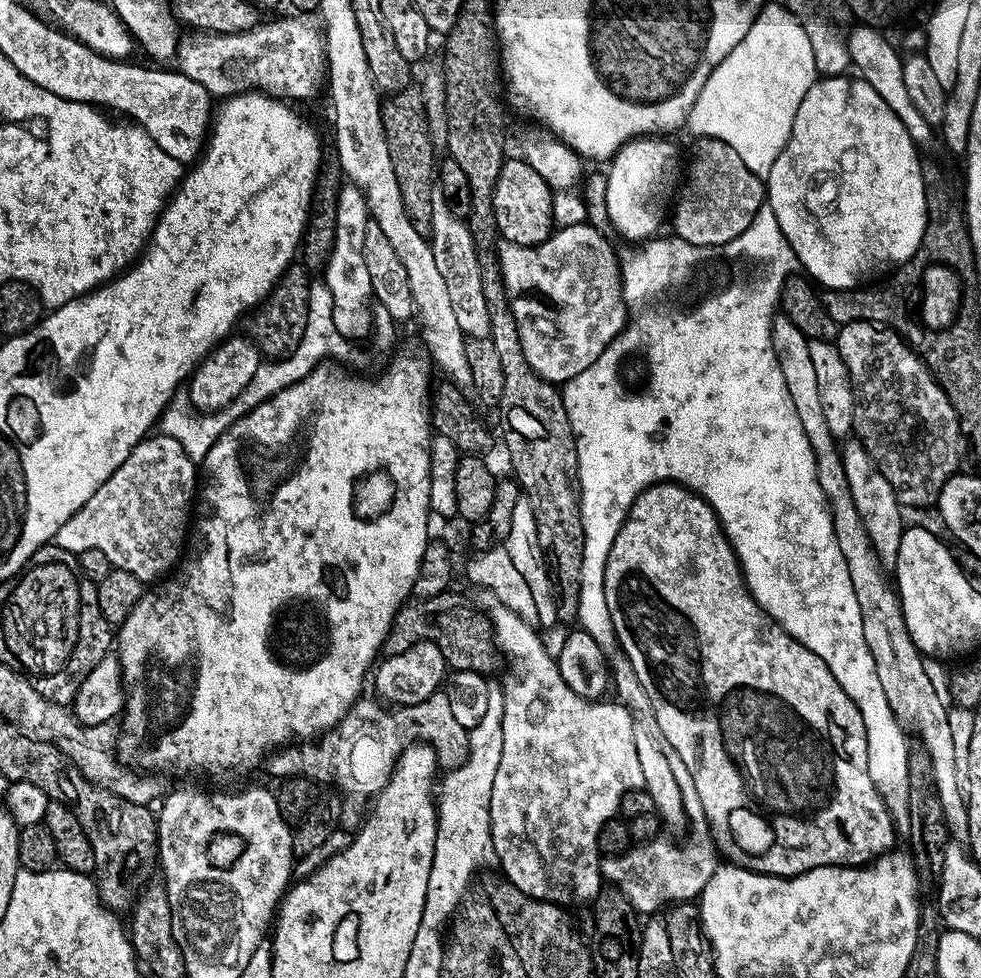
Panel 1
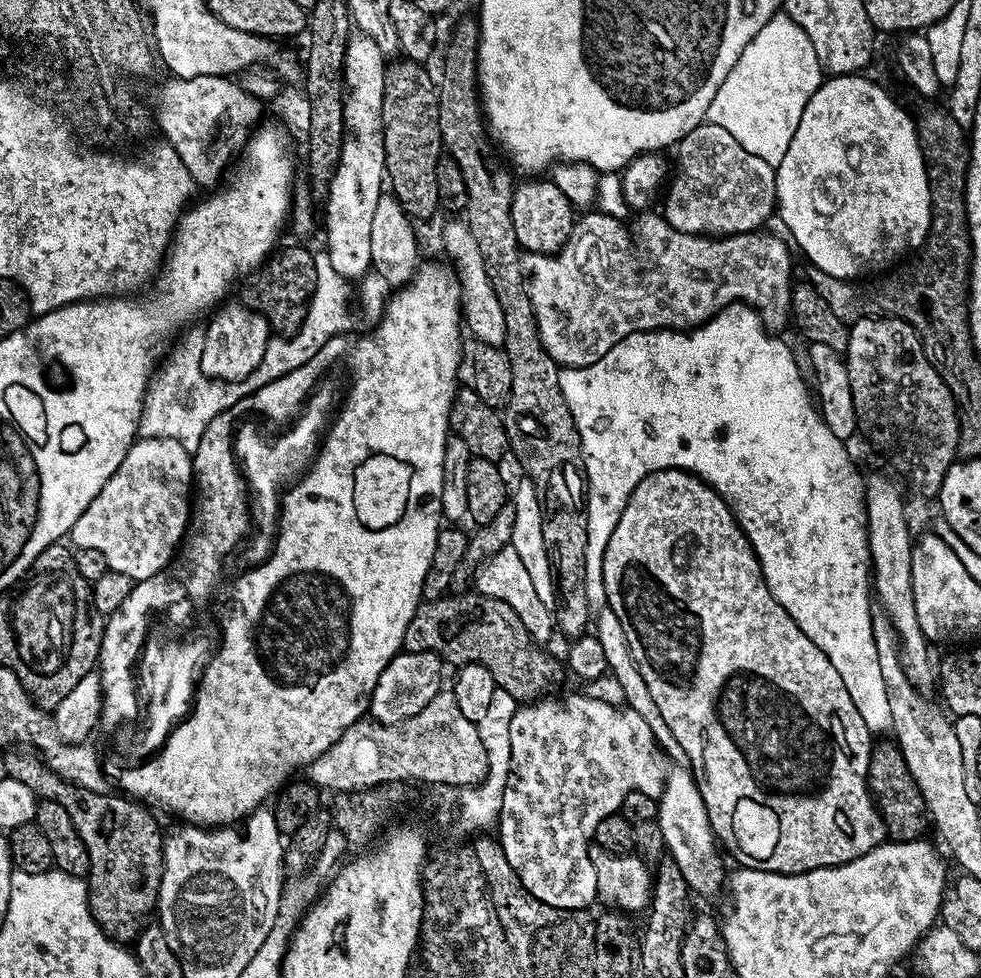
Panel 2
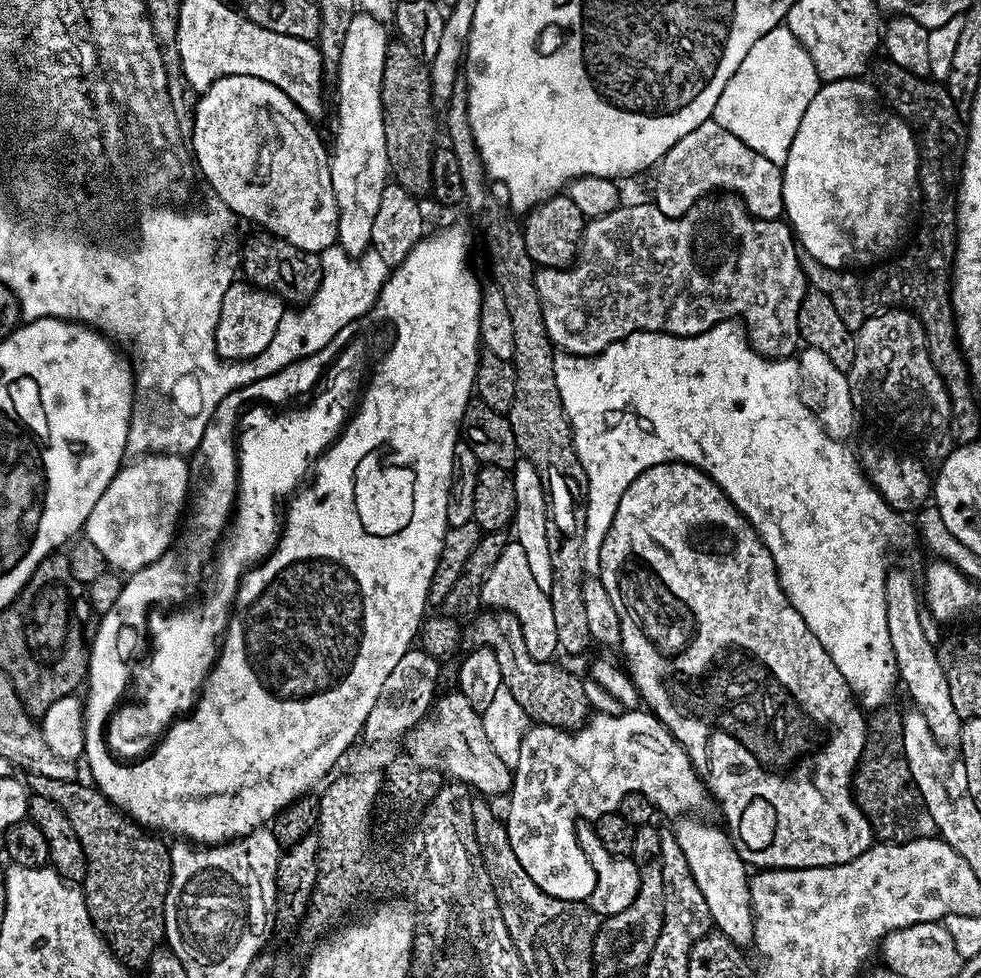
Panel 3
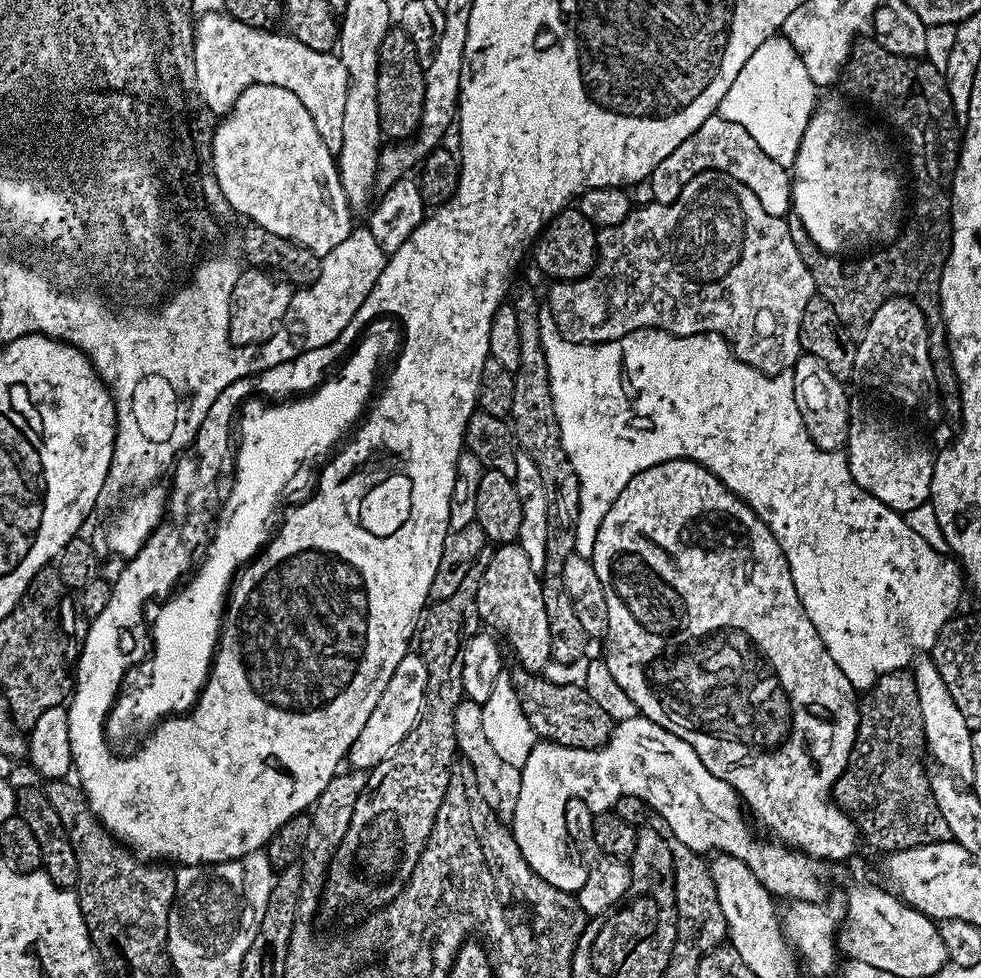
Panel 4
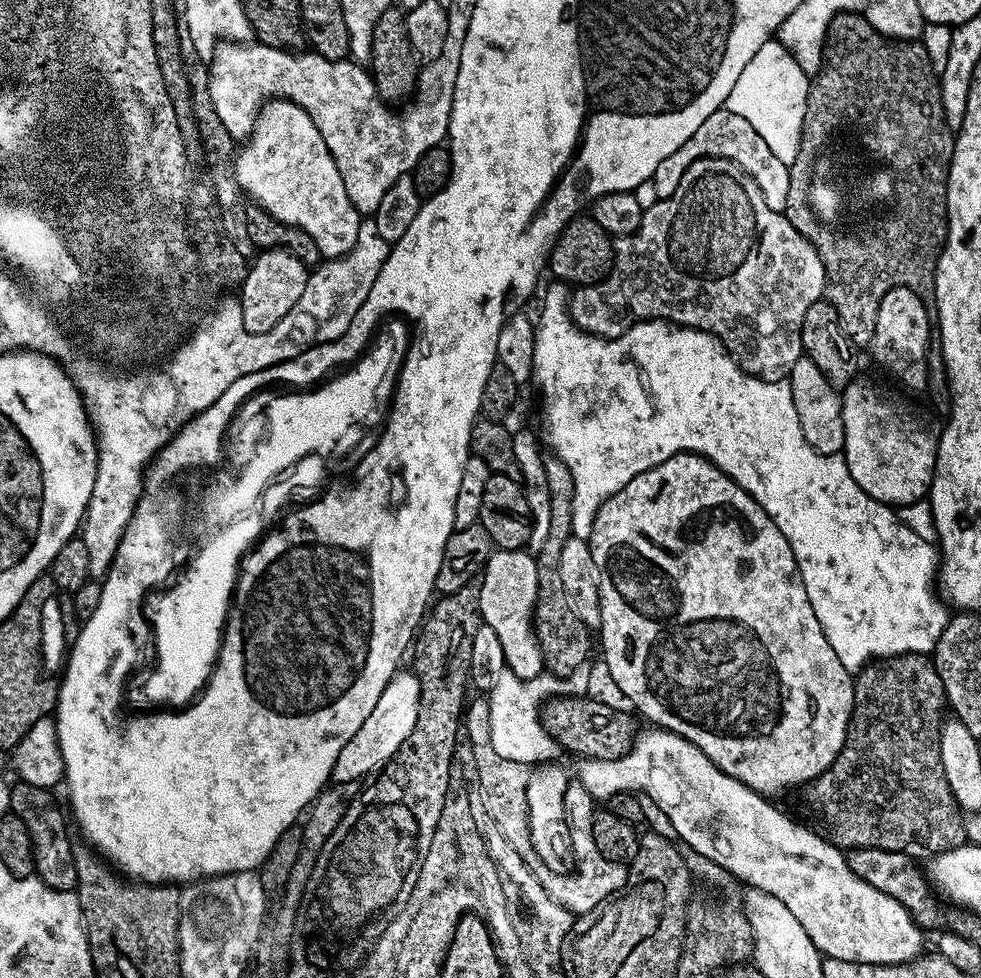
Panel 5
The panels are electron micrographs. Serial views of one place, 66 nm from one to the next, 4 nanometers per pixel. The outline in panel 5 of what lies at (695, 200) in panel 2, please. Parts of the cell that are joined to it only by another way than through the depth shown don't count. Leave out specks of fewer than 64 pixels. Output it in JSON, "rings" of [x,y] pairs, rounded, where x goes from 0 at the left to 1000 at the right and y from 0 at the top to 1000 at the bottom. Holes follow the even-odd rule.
{"rings":[[[741,112],[726,115],[724,121],[716,125],[708,137],[695,149],[691,149],[687,157],[683,157],[683,162],[671,166],[671,174],[667,174],[663,185],[669,200],[674,204],[681,204],[690,199],[695,192],[695,178],[699,178],[701,171],[717,160],[735,160],[748,165],[754,173],[769,182],[769,186],[773,186],[777,202],[781,202],[781,211],[785,211],[785,215],[799,217],[802,214],[807,189],[804,169],[796,166],[785,153],[785,149],[781,149],[781,141],[769,138],[756,117],[748,117]]]}

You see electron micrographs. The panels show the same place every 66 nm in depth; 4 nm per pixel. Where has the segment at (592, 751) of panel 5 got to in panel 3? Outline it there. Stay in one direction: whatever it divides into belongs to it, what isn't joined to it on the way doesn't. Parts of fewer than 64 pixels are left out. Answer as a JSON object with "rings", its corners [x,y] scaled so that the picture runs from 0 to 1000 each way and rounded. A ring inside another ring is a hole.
{"rings":[[[510,626],[507,631],[507,634],[496,634],[493,628],[486,629],[481,646],[485,649],[484,657],[501,663],[508,673],[510,684],[514,686],[513,702],[532,722],[539,737],[576,746],[592,743],[601,732],[599,712],[595,709],[593,697],[595,695],[571,683],[567,677],[551,677],[540,673],[528,635],[519,626]]]}

